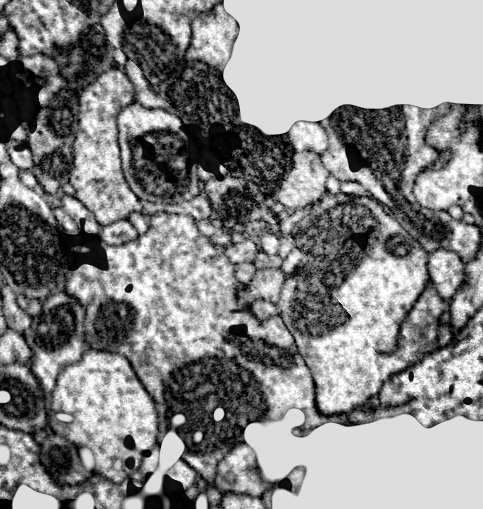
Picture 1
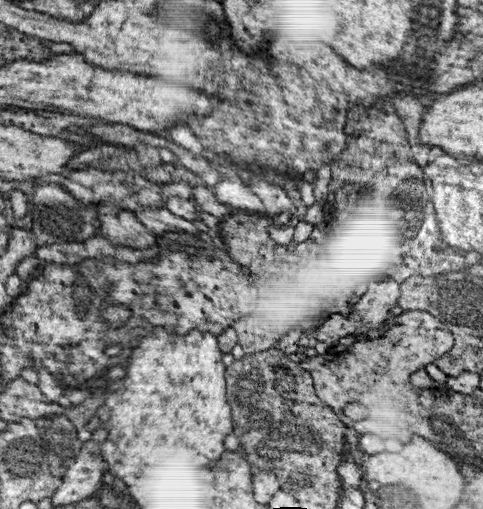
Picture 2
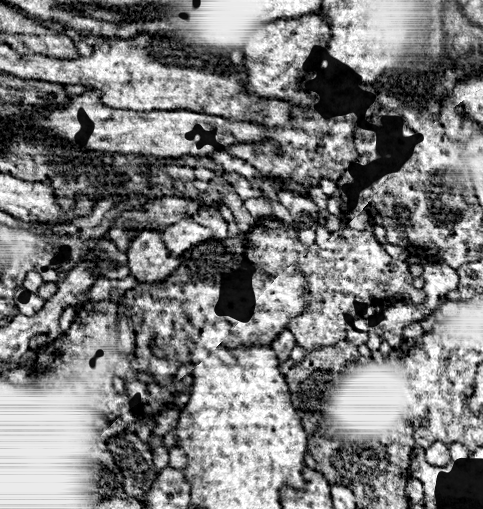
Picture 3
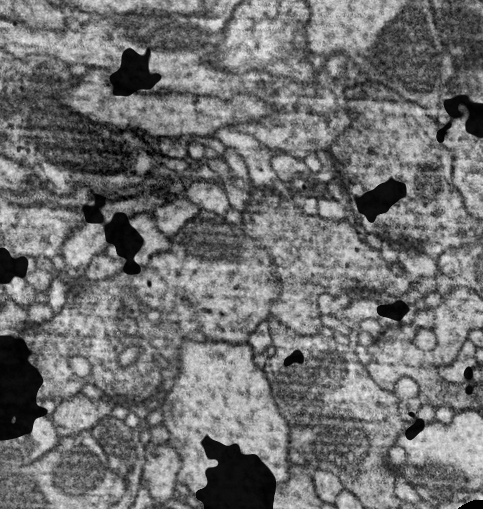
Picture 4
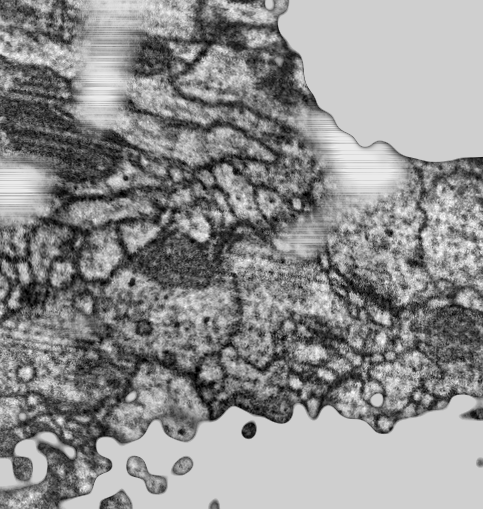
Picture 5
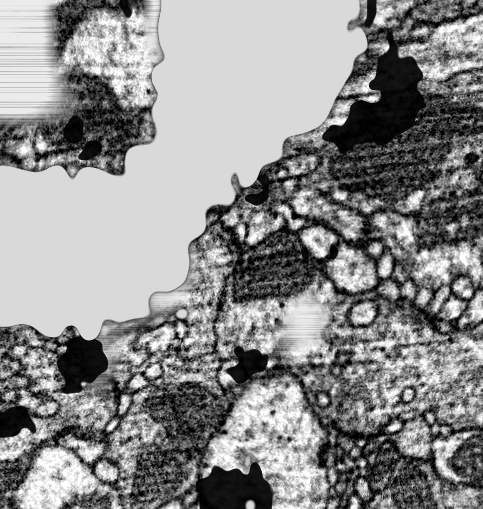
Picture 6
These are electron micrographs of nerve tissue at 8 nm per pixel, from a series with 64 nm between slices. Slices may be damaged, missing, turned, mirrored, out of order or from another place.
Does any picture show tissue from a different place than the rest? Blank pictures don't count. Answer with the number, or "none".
1

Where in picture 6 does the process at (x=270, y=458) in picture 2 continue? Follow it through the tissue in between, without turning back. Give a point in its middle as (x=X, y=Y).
(x=156, y=445)

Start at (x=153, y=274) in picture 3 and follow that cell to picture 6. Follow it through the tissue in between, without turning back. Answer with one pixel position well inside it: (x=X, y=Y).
(x=348, y=269)

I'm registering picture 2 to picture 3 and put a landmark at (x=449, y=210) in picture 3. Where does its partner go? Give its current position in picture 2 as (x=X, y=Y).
(x=404, y=222)

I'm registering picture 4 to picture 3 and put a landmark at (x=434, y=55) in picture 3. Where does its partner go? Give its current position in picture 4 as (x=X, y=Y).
(x=428, y=27)

